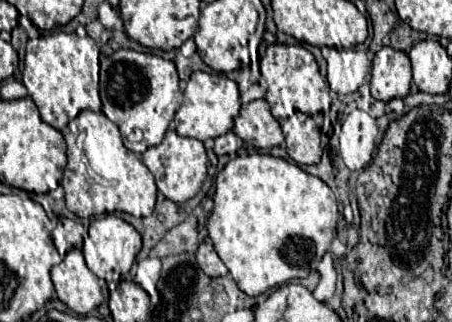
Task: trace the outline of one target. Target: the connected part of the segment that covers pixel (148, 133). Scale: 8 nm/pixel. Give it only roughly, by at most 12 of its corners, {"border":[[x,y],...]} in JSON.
{"border":[[118,49],[102,113],[142,155],[182,103],[174,61]]}

